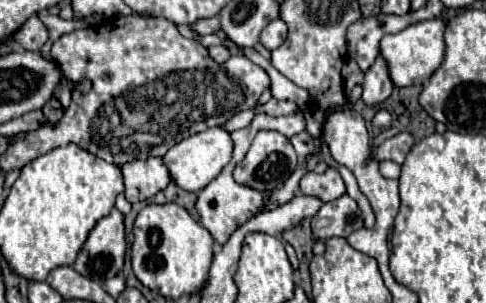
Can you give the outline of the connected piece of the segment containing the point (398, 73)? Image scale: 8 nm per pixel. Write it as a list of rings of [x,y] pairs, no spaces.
[[[429,19],[429,21],[409,25],[403,31],[399,31],[395,35],[385,35],[381,39],[381,55],[385,57],[391,79],[397,87],[423,83],[425,79],[429,79],[435,73],[435,69],[443,63],[441,57],[445,57],[443,31],[445,31],[443,19]]]

